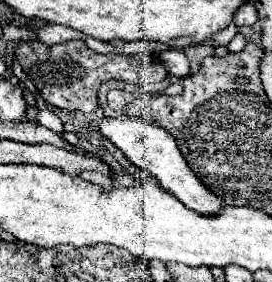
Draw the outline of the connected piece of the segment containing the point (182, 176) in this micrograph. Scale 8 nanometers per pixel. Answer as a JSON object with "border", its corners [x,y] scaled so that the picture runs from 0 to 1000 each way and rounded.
{"border":[[[452,408],[438,422],[379,422],[371,436],[357,436],[342,450],[357,465],[371,465],[379,486],[393,486],[423,521],[438,521],[474,571],[555,606],[585,635],[599,670],[614,670],[629,691],[651,691],[651,706],[680,734],[710,741],[732,762],[798,762],[798,748],[813,748],[827,734],[827,720],[805,699],[790,699],[790,684],[776,684],[695,599],[636,479],[614,472],[607,457],[592,457],[585,443],[570,443],[563,429],[526,429],[518,415],[489,422],[489,415]]]}

